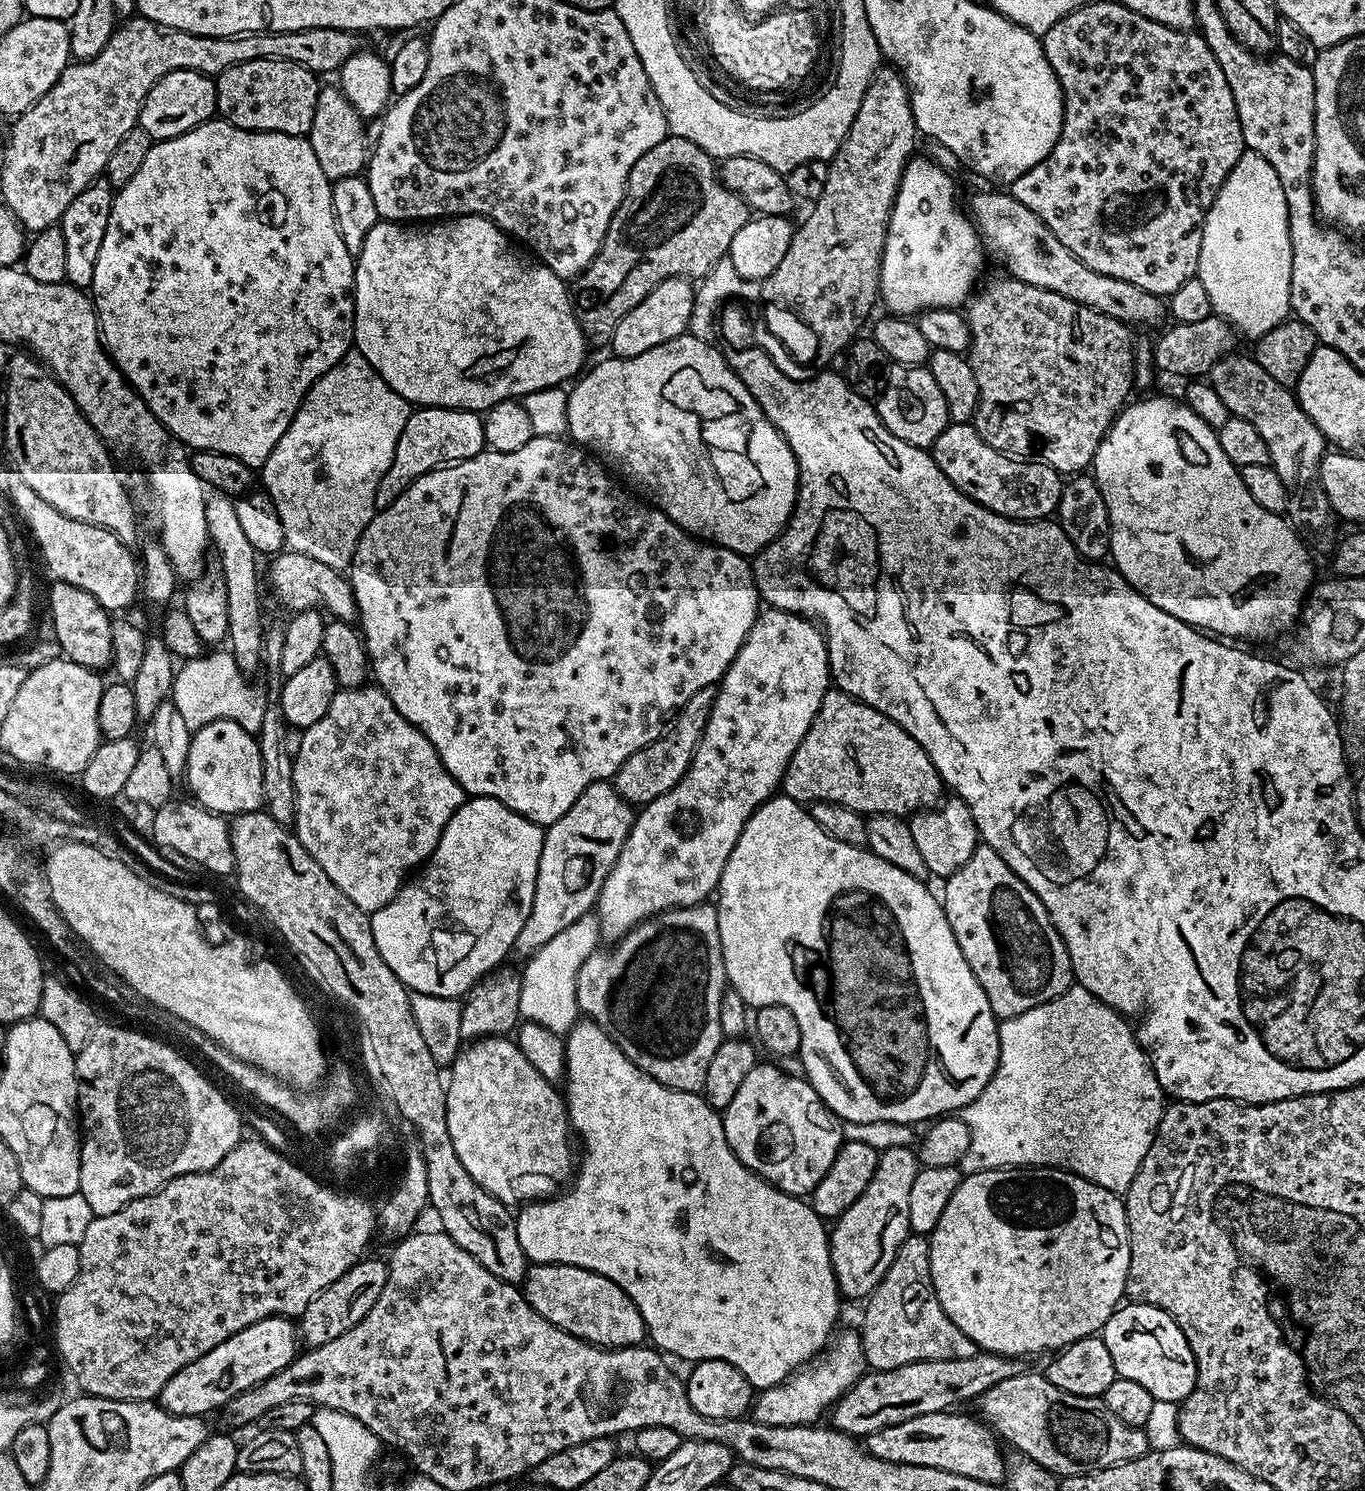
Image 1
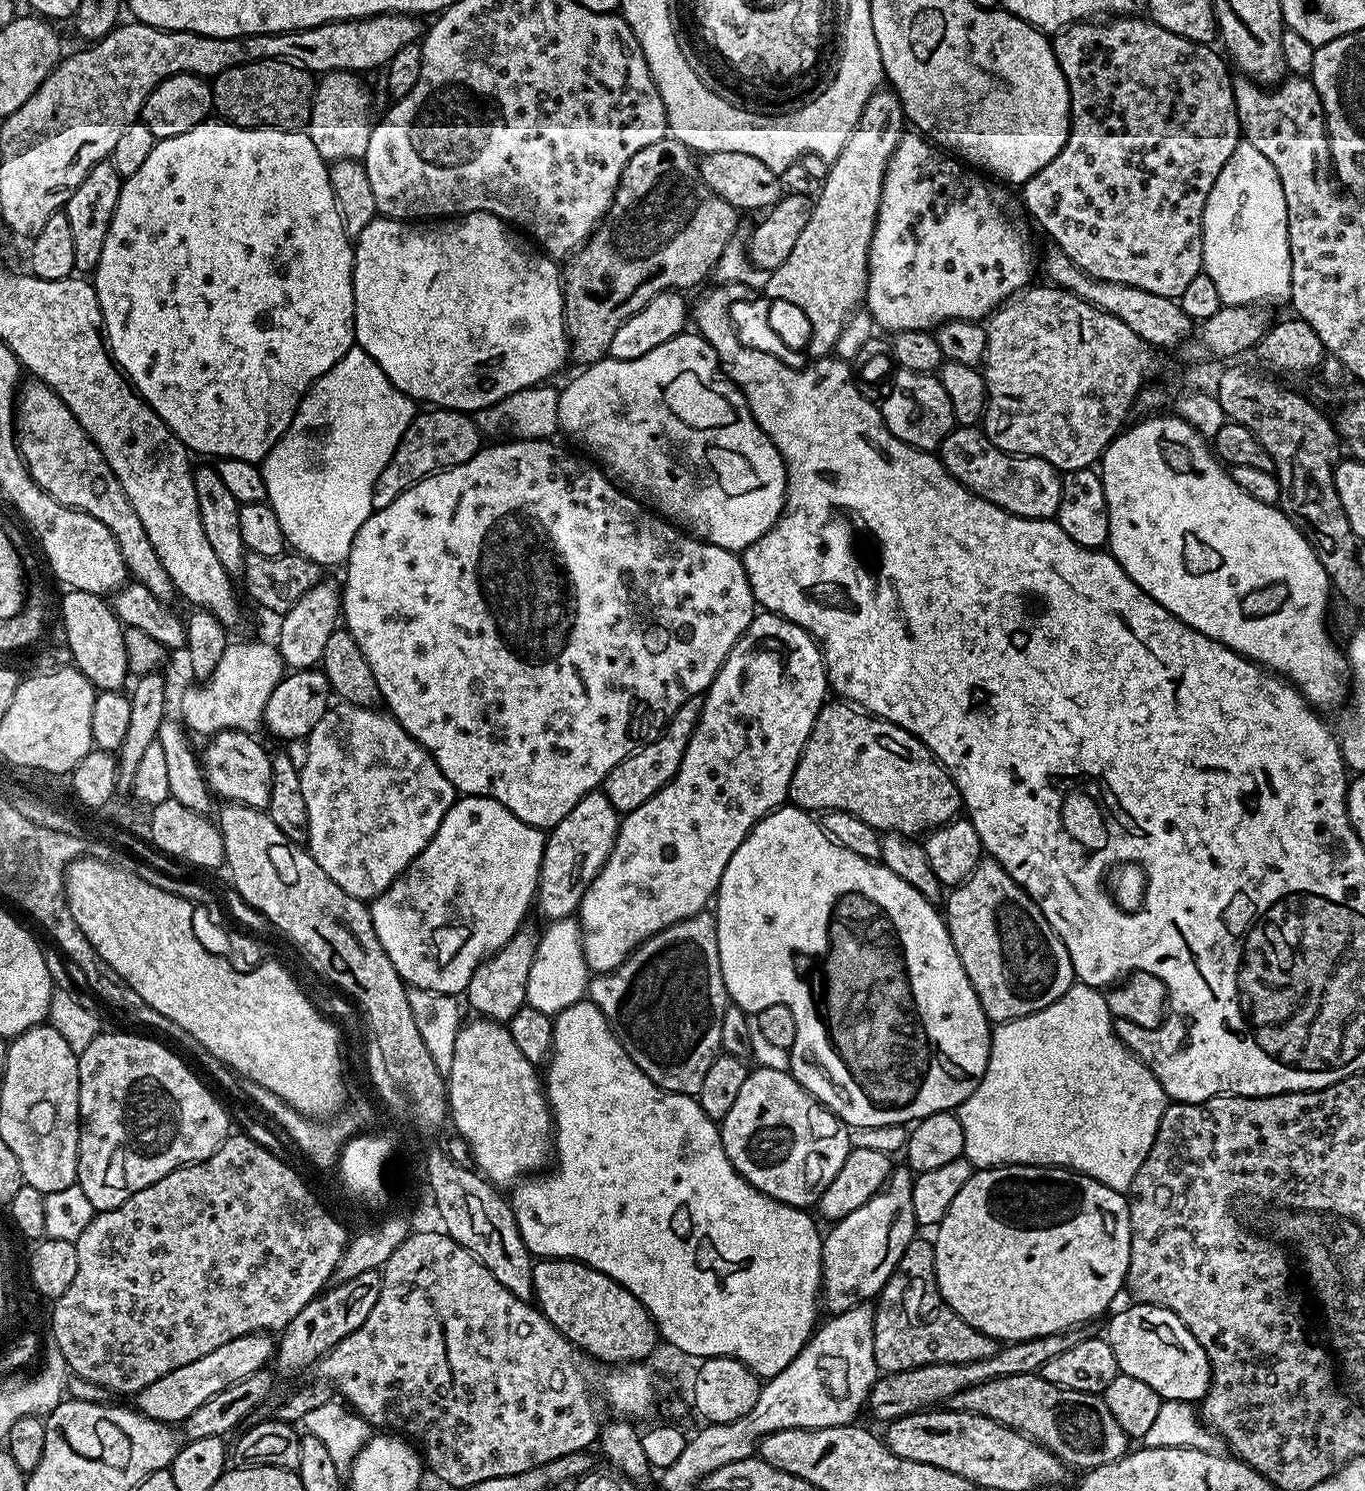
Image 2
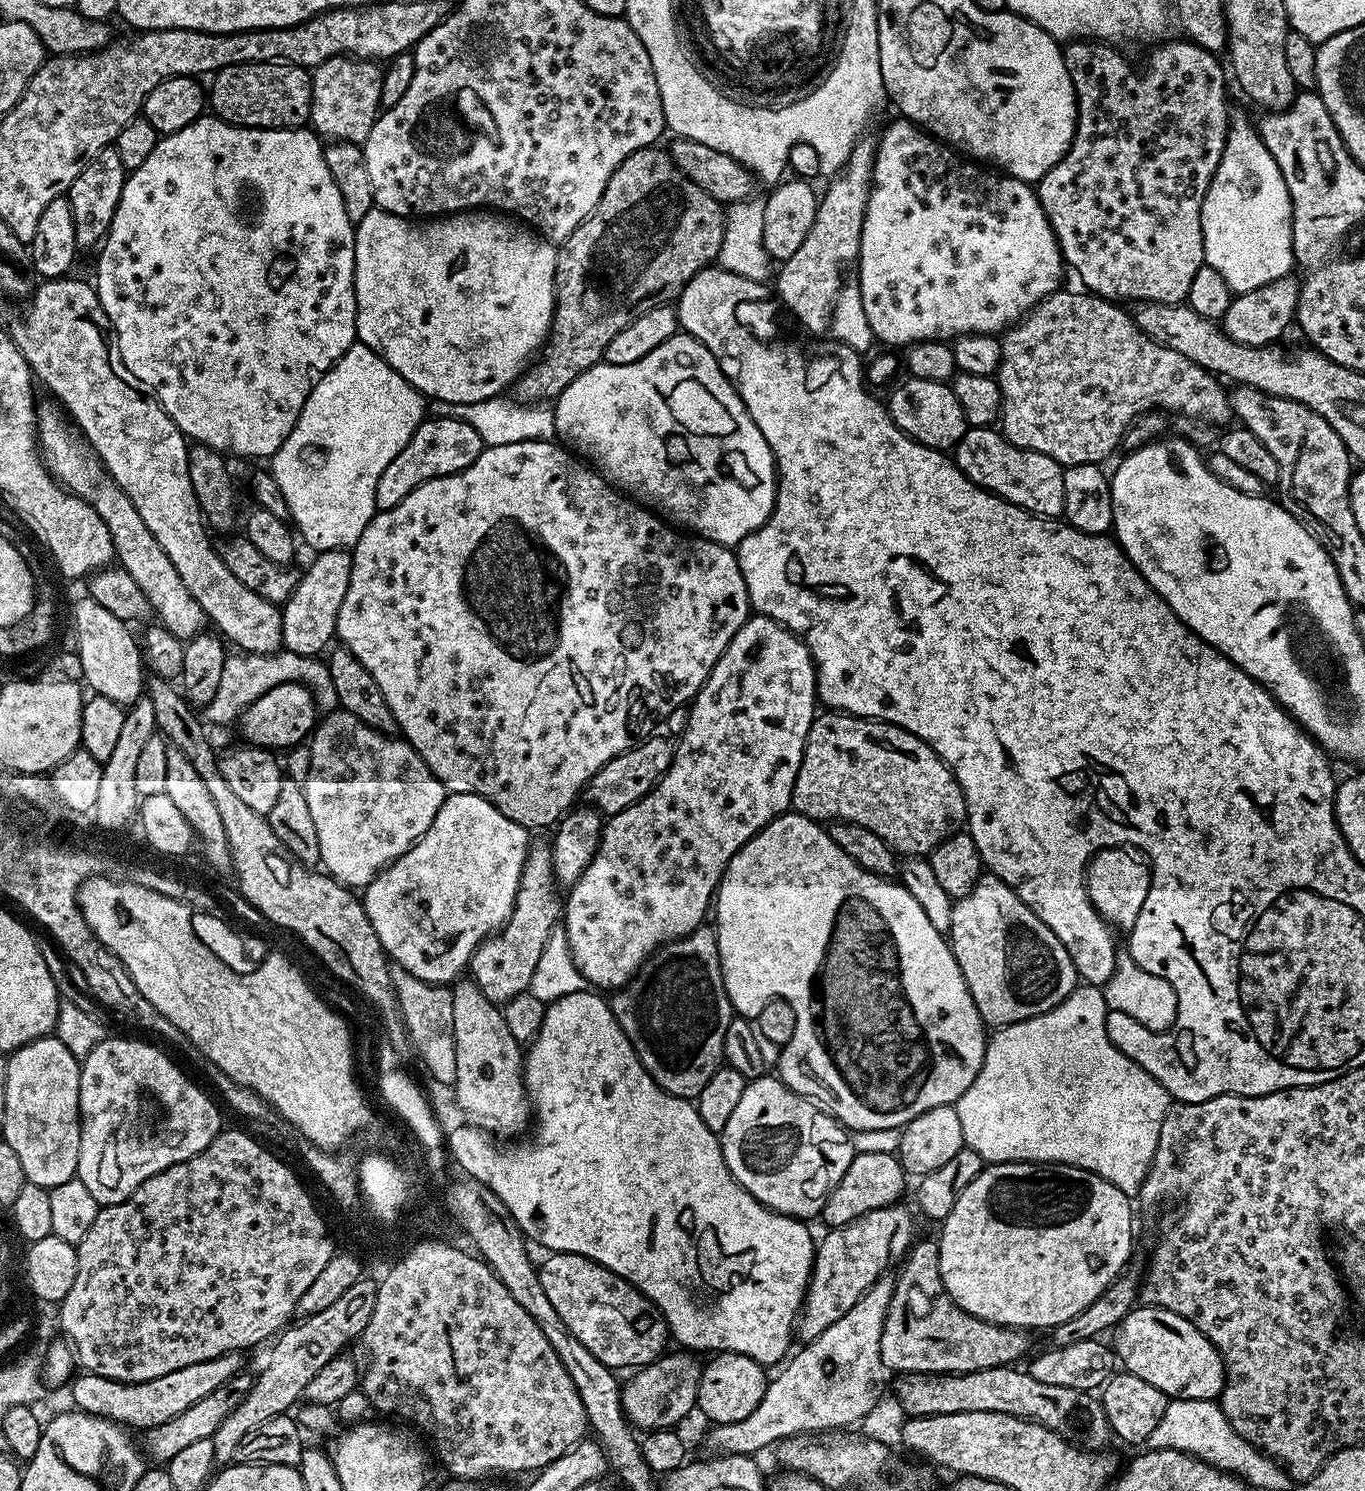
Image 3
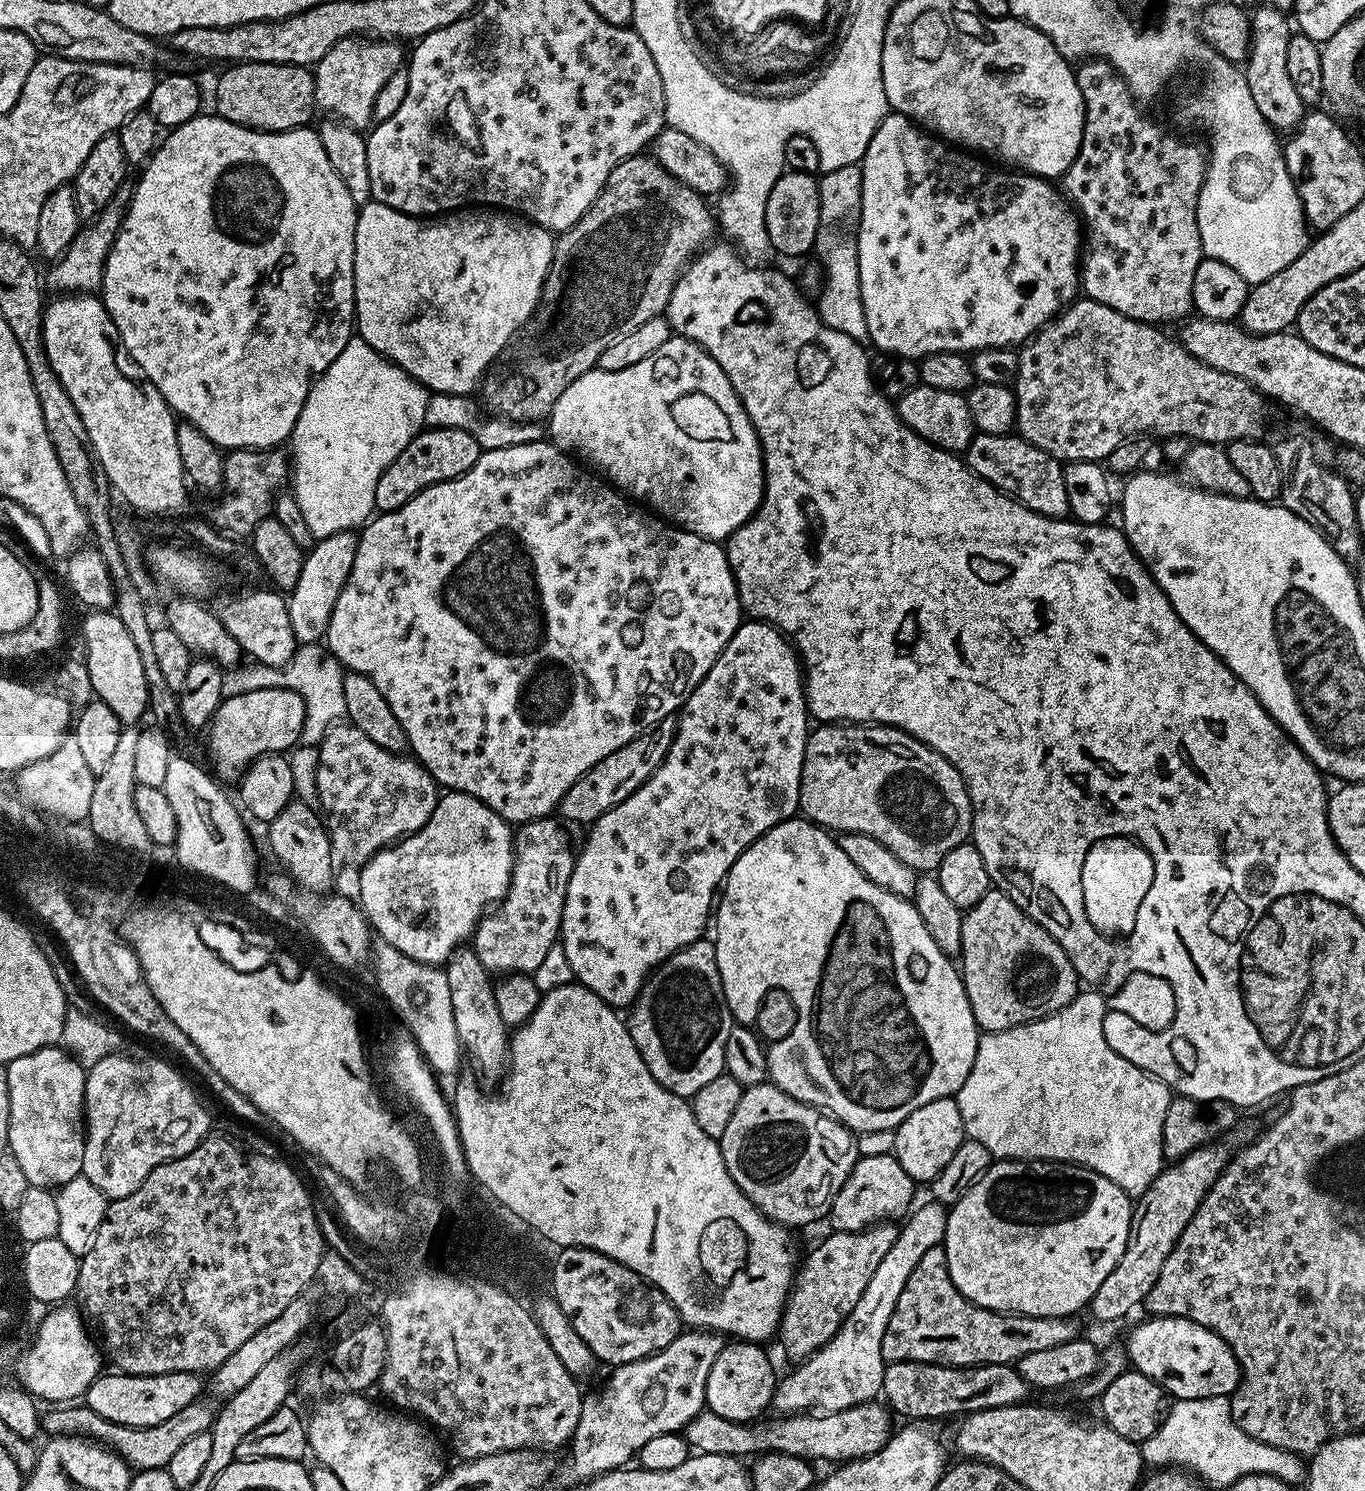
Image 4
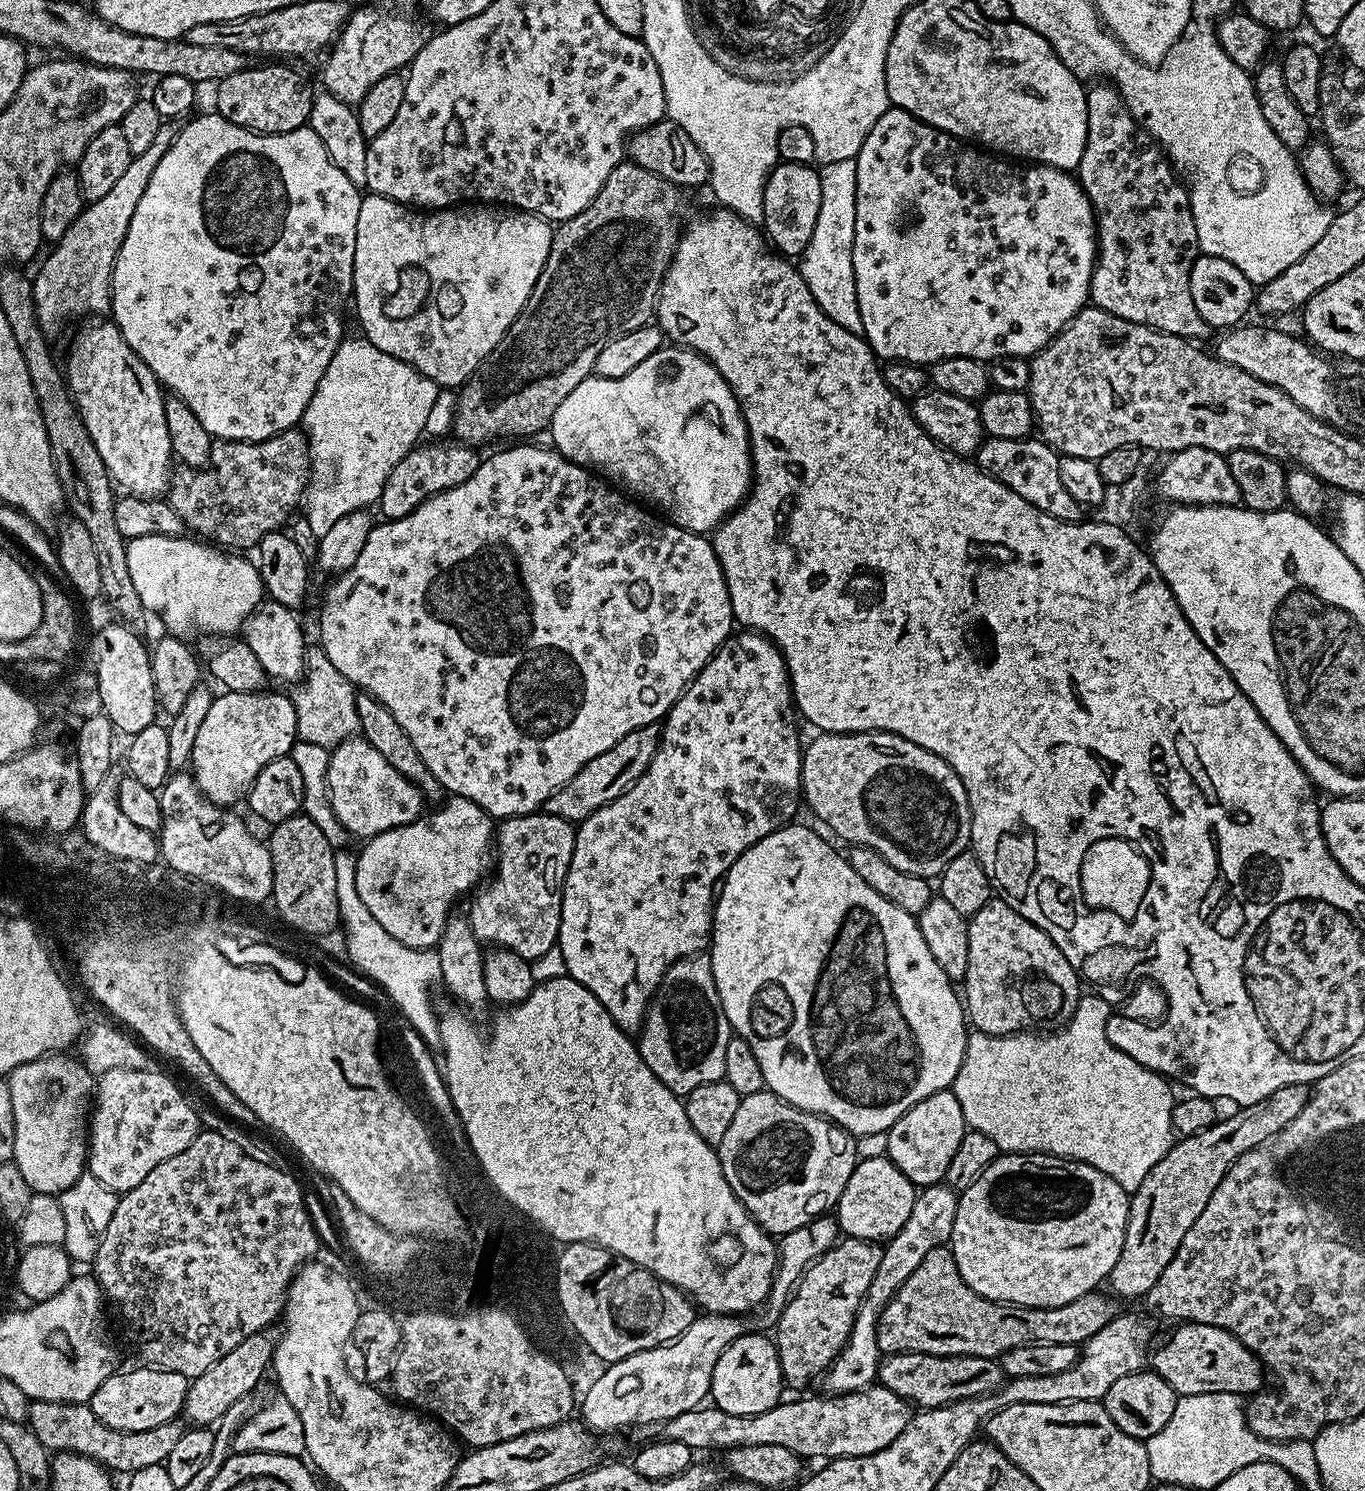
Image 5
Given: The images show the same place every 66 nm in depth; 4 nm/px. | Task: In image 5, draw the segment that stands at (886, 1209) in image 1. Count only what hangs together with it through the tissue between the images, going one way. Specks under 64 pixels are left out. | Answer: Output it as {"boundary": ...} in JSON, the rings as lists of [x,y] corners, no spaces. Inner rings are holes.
{"boundary":[[[844,1238],[826,1250],[826,1254],[822,1254],[822,1258],[815,1260],[802,1274],[779,1322],[774,1325],[776,1353],[784,1383],[789,1389],[806,1387],[836,1361],[844,1343],[850,1338],[860,1304],[866,1290],[870,1290],[870,1282],[874,1282],[874,1270],[878,1270],[883,1253],[879,1243]]]}

